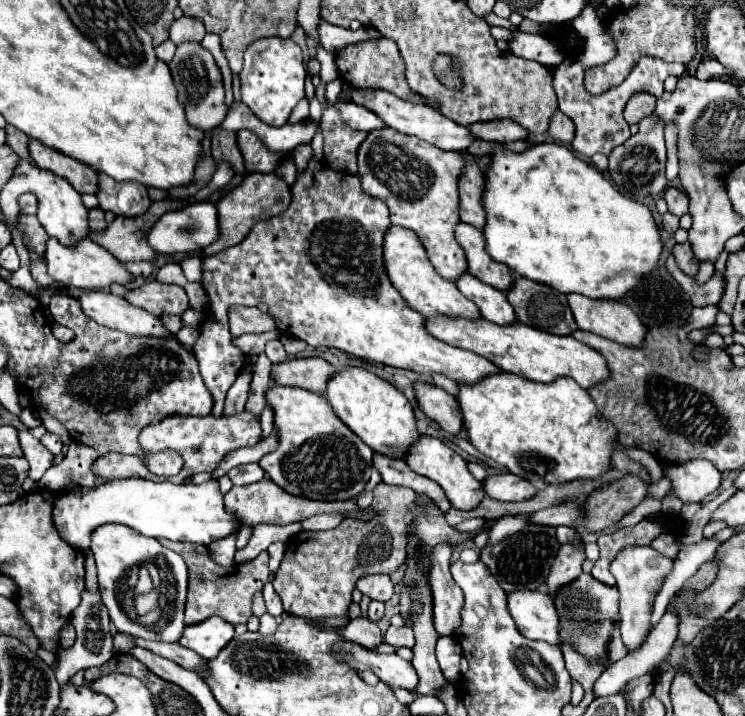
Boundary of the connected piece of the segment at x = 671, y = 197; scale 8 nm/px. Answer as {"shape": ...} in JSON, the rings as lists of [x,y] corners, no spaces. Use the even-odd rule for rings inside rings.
{"shape":[[[667,188],[665,194],[663,194],[663,198],[667,200],[671,214],[675,214],[675,216],[687,214],[687,210],[689,210],[689,200],[687,200],[685,192],[681,192],[681,190],[677,190],[677,188]]]}

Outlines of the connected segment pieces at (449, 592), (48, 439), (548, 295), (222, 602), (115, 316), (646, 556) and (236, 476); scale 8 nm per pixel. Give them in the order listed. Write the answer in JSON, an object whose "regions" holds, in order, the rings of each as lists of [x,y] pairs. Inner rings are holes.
{"regions":[[[[439,544],[433,550],[433,568],[431,568],[431,588],[433,588],[433,612],[435,612],[435,630],[439,636],[455,636],[455,628],[461,624],[463,592],[453,582],[449,572],[451,548],[449,544]]],[[[47,432],[47,434],[41,438],[41,442],[43,442],[43,446],[45,446],[45,448],[49,448],[53,454],[61,454],[63,442],[61,442],[61,438],[59,438],[57,434],[51,434],[51,432]]],[[[517,278],[507,292],[507,300],[515,308],[521,324],[567,336],[577,330],[567,296],[527,278]]],[[[163,540],[161,542],[165,548],[171,548],[173,552],[179,552],[179,556],[183,556],[187,568],[189,568],[189,590],[187,590],[187,604],[185,604],[185,624],[197,624],[201,620],[207,620],[211,616],[219,616],[223,620],[227,620],[229,624],[247,624],[247,620],[253,616],[251,610],[251,598],[255,592],[263,590],[263,586],[269,582],[269,568],[267,568],[267,552],[261,552],[255,560],[253,560],[253,574],[241,574],[239,566],[217,566],[207,548],[201,544],[189,544],[189,542],[169,542]],[[197,574],[203,574],[205,580],[199,582]]],[[[91,290],[81,296],[83,312],[97,324],[121,330],[129,336],[153,336],[167,338],[171,334],[159,316],[129,304],[125,298],[113,296],[105,290]]],[[[629,546],[623,552],[619,552],[619,556],[613,560],[611,564],[611,574],[617,580],[617,588],[619,588],[619,614],[621,614],[621,638],[625,642],[625,646],[629,650],[635,650],[643,636],[649,630],[649,618],[651,618],[651,604],[653,604],[653,596],[659,592],[665,576],[671,570],[671,562],[669,558],[661,556],[657,550],[653,550],[651,546]]],[[[245,464],[245,466],[235,466],[227,472],[233,484],[251,484],[255,480],[261,480],[265,472],[261,472],[259,464]]]]}

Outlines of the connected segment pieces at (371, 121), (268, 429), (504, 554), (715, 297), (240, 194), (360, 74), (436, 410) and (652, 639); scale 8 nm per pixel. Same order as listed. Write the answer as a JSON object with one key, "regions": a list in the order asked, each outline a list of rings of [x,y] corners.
{"regions":[[[[337,100],[335,102],[335,108],[341,112],[343,120],[355,128],[355,130],[365,130],[365,132],[371,132],[375,128],[387,128],[387,124],[371,110],[367,110],[365,106],[359,106],[355,102],[341,102]]],[[[271,406],[263,408],[259,420],[261,420],[261,428],[263,428],[263,438],[265,438],[265,436],[269,436],[273,432],[273,420],[275,418],[273,418],[273,412],[271,412]]],[[[525,526],[517,534],[509,536],[507,540],[485,546],[481,550],[481,562],[491,570],[499,586],[507,592],[515,590],[545,590],[545,580],[549,574],[549,568],[559,552],[559,542],[555,536],[555,528],[549,526]]],[[[727,252],[721,254],[721,258],[715,262],[715,274],[704,284],[695,282],[695,278],[687,276],[685,272],[679,270],[679,266],[675,264],[675,258],[669,256],[667,260],[667,270],[671,272],[671,276],[683,286],[683,290],[691,296],[691,302],[695,306],[707,306],[707,304],[717,304],[721,300],[723,294],[723,274],[725,274],[725,260],[727,260]]],[[[253,172],[249,174],[241,186],[229,190],[217,204],[217,210],[219,210],[219,228],[221,228],[221,236],[215,244],[211,244],[209,248],[203,250],[205,256],[209,254],[217,254],[221,252],[223,248],[229,248],[229,246],[235,246],[239,242],[245,240],[245,236],[251,232],[253,224],[259,222],[259,220],[267,220],[283,210],[287,210],[291,202],[291,192],[289,192],[289,186],[285,184],[285,180],[271,172],[271,174],[261,174],[261,172]]],[[[381,38],[381,40],[369,40],[369,42],[357,42],[357,44],[347,44],[335,52],[335,64],[339,70],[339,76],[345,84],[351,84],[353,88],[371,88],[371,90],[387,90],[403,100],[415,100],[423,102],[427,106],[439,108],[437,102],[431,102],[415,92],[411,92],[405,76],[403,76],[403,58],[399,54],[397,44],[391,38]]],[[[415,384],[415,394],[419,400],[419,408],[445,432],[459,436],[465,430],[461,408],[455,396],[449,396],[443,388],[429,384]]],[[[667,606],[667,612],[663,614],[661,622],[655,626],[655,630],[649,634],[647,642],[643,644],[641,650],[637,652],[629,652],[625,658],[613,662],[603,674],[601,678],[595,682],[595,694],[597,696],[607,696],[607,694],[617,694],[629,680],[633,680],[635,676],[641,676],[641,674],[657,674],[661,662],[667,658],[667,650],[671,650],[673,646],[673,640],[677,636],[677,622],[679,622],[679,616],[675,616],[675,606]]]]}

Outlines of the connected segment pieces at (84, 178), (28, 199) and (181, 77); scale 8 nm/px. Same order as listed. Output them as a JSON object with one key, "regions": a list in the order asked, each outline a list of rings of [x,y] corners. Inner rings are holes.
{"regions":[[[[37,140],[29,142],[29,152],[39,168],[65,178],[77,192],[97,194],[97,174],[93,168],[89,168],[53,148],[47,148]]],[[[23,194],[19,196],[19,210],[23,214],[35,214],[37,212],[37,200],[31,194]]],[[[183,42],[177,46],[177,52],[169,64],[169,70],[173,74],[175,86],[179,90],[179,102],[187,110],[187,120],[191,126],[199,130],[213,130],[225,120],[227,104],[225,104],[225,90],[223,90],[223,78],[221,72],[211,56],[209,50],[201,46],[201,42]]]]}

